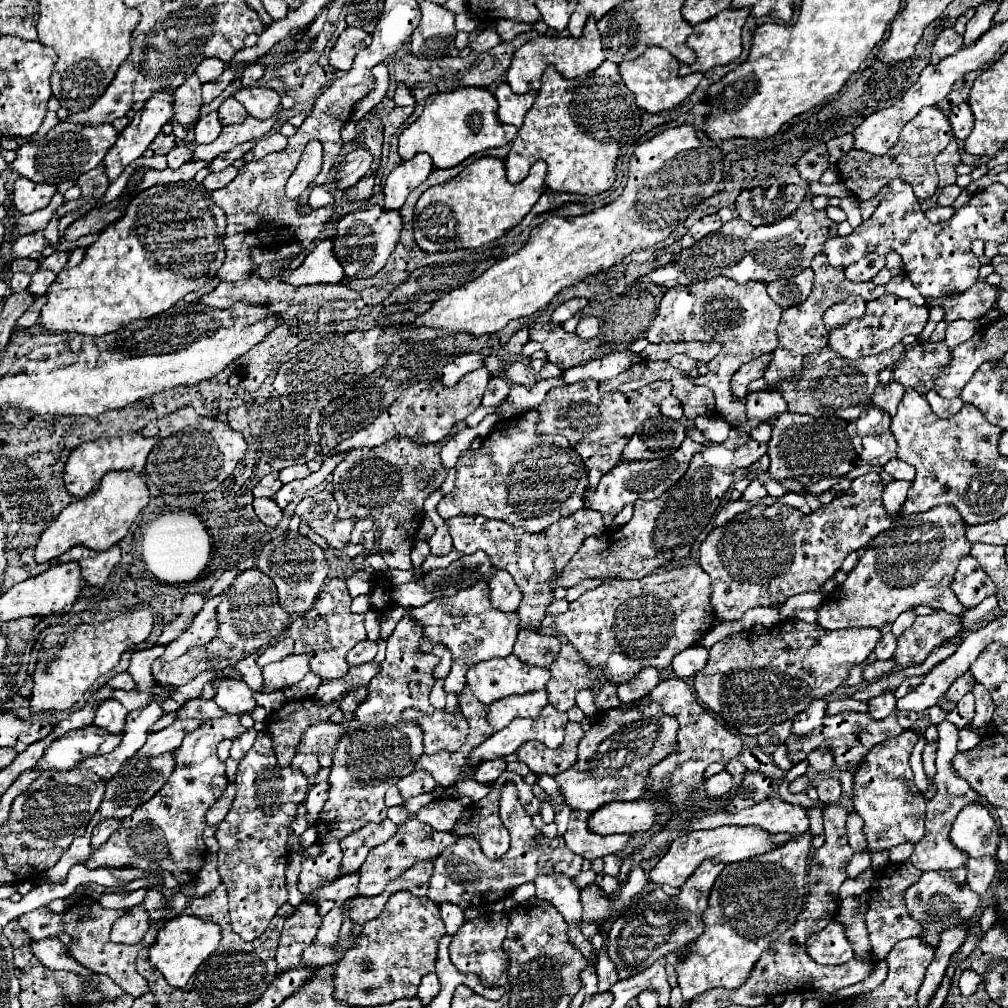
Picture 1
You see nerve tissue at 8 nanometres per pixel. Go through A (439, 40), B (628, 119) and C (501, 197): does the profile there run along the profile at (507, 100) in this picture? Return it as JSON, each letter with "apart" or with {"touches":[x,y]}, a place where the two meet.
{"A":"apart","B":{"touches":[528,109]},"C":"apart"}

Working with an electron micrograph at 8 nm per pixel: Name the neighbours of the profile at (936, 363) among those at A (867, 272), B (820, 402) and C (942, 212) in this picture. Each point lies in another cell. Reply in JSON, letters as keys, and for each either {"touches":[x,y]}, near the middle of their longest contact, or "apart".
{"A":"apart","B":{"touches":[900,359]},"C":"apart"}

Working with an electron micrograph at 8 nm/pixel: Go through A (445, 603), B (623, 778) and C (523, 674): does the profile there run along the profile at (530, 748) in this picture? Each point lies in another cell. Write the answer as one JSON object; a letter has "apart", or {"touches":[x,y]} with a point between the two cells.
{"A":"apart","B":{"touches":[576,756]},"C":"apart"}

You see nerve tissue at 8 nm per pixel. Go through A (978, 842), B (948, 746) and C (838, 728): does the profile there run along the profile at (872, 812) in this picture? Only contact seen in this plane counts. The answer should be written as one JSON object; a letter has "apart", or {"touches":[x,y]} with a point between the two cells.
{"A":"apart","B":{"touches":[924,823]},"C":{"touches":[880,743]}}

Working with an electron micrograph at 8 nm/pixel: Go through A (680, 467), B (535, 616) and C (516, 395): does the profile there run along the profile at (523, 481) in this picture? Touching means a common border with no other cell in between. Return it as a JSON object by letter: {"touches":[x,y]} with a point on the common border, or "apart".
{"A":{"touches":[583,497]},"B":{"touches":[514,525]},"C":{"touches":[517,414]}}

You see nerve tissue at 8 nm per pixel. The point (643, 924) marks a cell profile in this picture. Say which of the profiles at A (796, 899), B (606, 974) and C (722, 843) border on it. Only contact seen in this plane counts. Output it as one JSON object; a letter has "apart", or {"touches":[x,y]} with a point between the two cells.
{"A":{"touches":[707,906]},"B":{"touches":[612,962]},"C":{"touches":[699,864]}}

